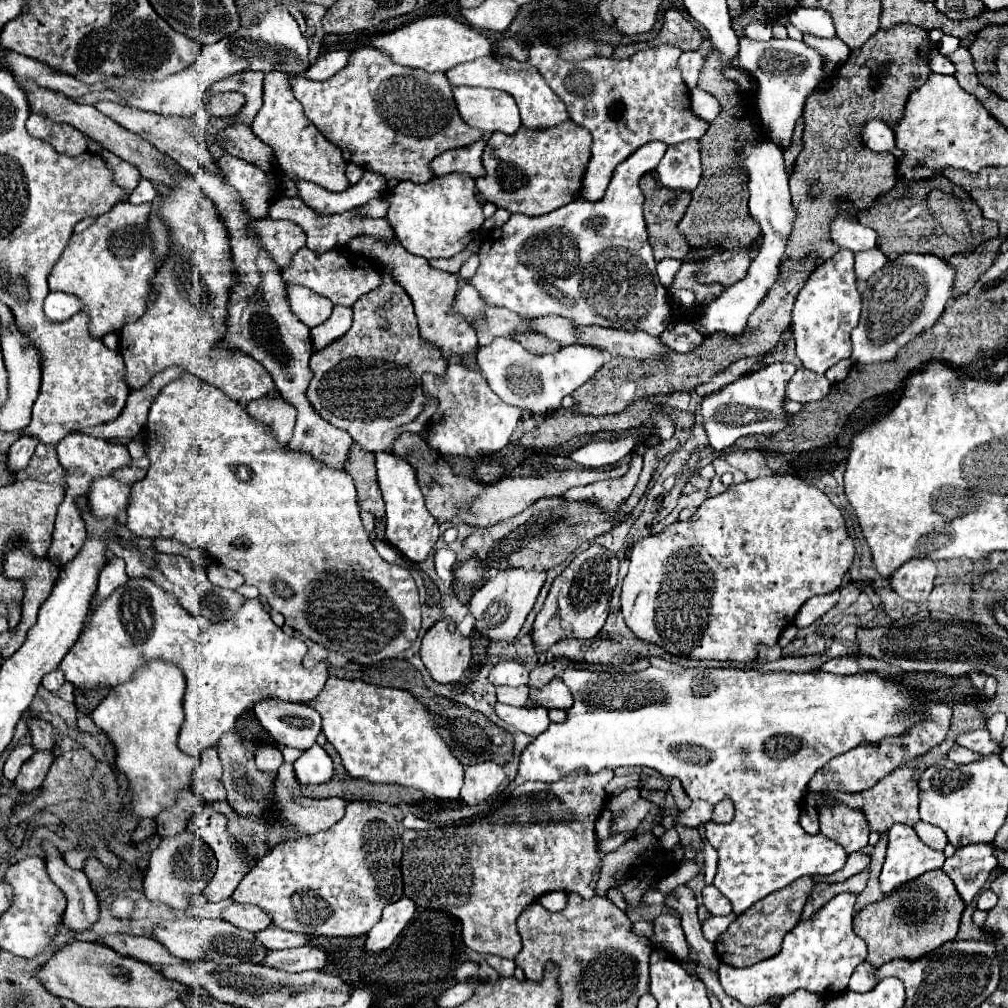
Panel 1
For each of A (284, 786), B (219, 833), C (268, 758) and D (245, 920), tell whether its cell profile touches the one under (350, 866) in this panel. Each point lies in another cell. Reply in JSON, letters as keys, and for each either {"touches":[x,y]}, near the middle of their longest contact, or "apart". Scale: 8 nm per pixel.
{"A":{"touches":[330,826]},"B":{"touches":[239,882]},"C":"apart","D":{"touches":[258,907]}}

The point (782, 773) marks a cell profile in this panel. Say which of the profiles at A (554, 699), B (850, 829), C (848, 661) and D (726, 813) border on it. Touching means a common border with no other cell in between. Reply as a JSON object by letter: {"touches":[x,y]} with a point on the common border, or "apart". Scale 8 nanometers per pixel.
{"A":{"touches":[569,690]},"B":{"touches":[835,842]},"C":{"touches":[837,673]},"D":{"touches":[733,813]}}

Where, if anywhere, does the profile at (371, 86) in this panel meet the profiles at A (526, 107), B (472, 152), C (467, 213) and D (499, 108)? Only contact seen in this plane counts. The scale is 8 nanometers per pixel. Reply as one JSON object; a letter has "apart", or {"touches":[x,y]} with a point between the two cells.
{"A":{"touches":[448,80]},"B":{"touches":[448,150]},"C":{"touches":[417,183]},"D":{"touches":[463,118]}}

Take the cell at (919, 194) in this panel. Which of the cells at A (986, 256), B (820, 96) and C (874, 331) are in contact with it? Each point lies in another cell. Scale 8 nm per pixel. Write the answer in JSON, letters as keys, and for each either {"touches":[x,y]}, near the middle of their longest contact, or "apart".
{"A":{"touches":[974,248]},"B":{"touches":[876,198]},"C":{"touches":[920,252]}}

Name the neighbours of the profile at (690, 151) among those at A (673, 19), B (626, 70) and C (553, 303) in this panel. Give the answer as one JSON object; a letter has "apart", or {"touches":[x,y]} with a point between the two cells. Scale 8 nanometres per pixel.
{"A":"apart","B":{"touches":[683,140]},"C":{"touches":[661,159]}}

